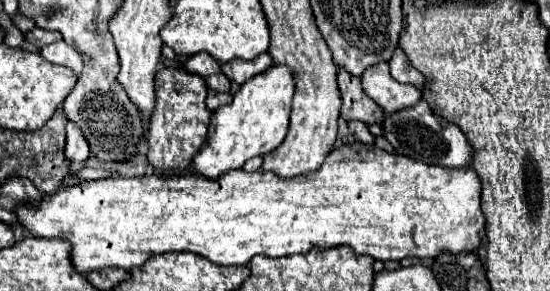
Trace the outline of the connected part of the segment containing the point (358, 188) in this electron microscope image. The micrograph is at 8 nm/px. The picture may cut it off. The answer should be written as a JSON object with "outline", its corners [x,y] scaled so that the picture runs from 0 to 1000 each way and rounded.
{"outline":[[[642,491],[609,505],[576,588],[544,601],[540,615],[504,608],[504,595],[493,588],[445,595],[431,581],[402,601],[395,622],[351,595],[151,622],[107,663],[82,670],[67,718],[53,704],[35,711],[31,759],[60,808],[122,821],[133,842],[129,890],[144,938],[187,918],[238,931],[242,918],[256,918],[271,883],[304,863],[358,869],[395,911],[449,911],[464,876],[515,883],[558,869],[569,849],[602,856],[635,842],[653,876],[675,876],[693,897],[729,897],[733,883],[791,890],[802,863],[864,863],[882,814],[882,746],[871,711],[871,677],[875,629],[860,581],[776,567],[682,498]]]}

